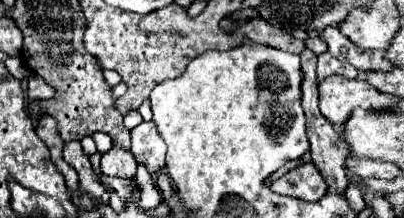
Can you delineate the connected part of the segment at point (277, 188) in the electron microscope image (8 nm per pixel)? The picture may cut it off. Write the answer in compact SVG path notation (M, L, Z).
M313 160L301 162L297 168L289 170L285 176L271 182L271 190L275 194L315 202L321 198L321 192L325 192L325 178Z

